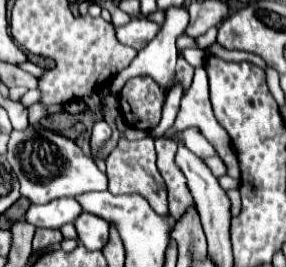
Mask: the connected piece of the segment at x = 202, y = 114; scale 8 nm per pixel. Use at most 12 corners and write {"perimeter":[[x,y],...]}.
{"perimeter":[[195,68],[177,120],[161,138],[197,126],[215,144],[229,176],[241,178],[229,134],[209,102],[207,74]]}

